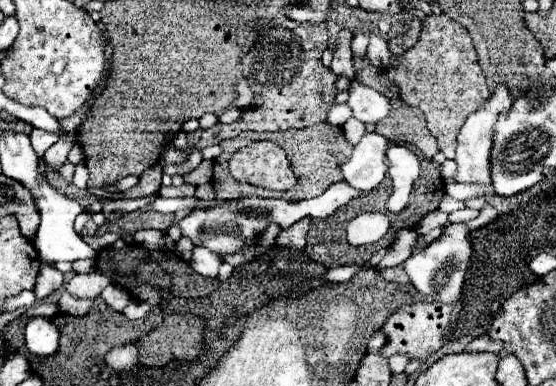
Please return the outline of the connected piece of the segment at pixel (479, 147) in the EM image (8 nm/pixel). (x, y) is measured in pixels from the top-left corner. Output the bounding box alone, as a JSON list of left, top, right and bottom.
[455,85,513,185]

